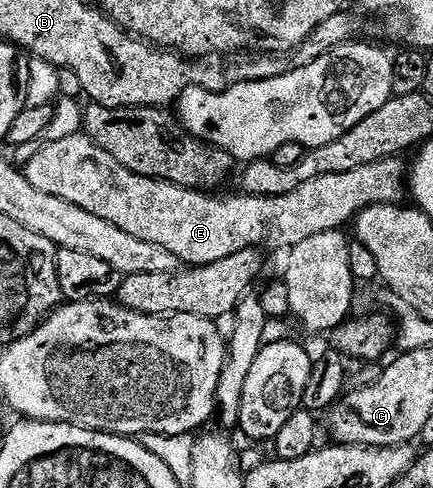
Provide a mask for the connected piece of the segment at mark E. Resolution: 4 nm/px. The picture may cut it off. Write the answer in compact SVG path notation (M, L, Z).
M84 132L75 133L67 136L65 139L55 139L49 140L42 145L41 151L37 153L35 156L31 156L31 160L27 163L24 163L23 169L25 175L27 176L27 180L31 182L31 184L35 184L35 188L39 188L39 192L48 192L50 196L59 196L63 200L67 200L67 204L79 204L79 208L85 209L87 212L91 212L91 216L99 216L102 220L107 220L111 224L115 224L115 228L123 228L123 232L127 232L130 236L135 236L139 240L147 240L147 244L159 244L162 248L167 248L167 252L171 252L171 256L175 256L177 258L178 263L184 264L186 267L190 266L206 266L207 264L215 264L215 260L223 260L227 256L235 256L235 252L243 252L244 250L251 250L254 248L264 247L264 242L266 242L269 246L285 246L285 248L292 248L297 244L301 244L303 240L307 240L308 237L317 236L320 233L327 232L328 230L341 230L345 228L349 222L352 223L356 215L360 214L362 210L366 210L367 208L371 208L372 206L391 206L402 201L401 197L406 197L407 194L407 166L401 163L402 159L400 157L396 158L384 158L383 160L379 160L375 164L363 164L363 168L355 168L351 172L339 172L338 174L332 174L331 176L319 176L319 180L307 180L307 184L303 184L303 188L295 188L295 192L287 192L287 196L283 196L282 198L255 198L252 196L240 196L241 198L217 198L221 196L214 196L209 192L202 192L200 190L188 190L187 188L183 188L182 186L176 186L175 184L171 184L170 182L161 182L158 178L148 178L147 176L139 176L135 172L131 172L127 168L123 168L123 164L119 164L119 160L115 160L115 156L110 156L108 152L103 152L103 148L99 148L95 144L95 140L91 140Z

